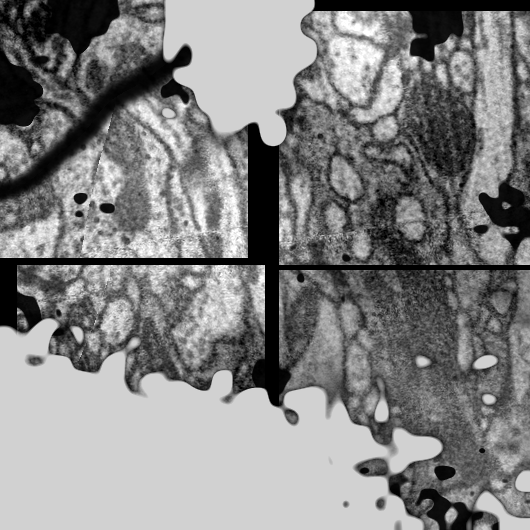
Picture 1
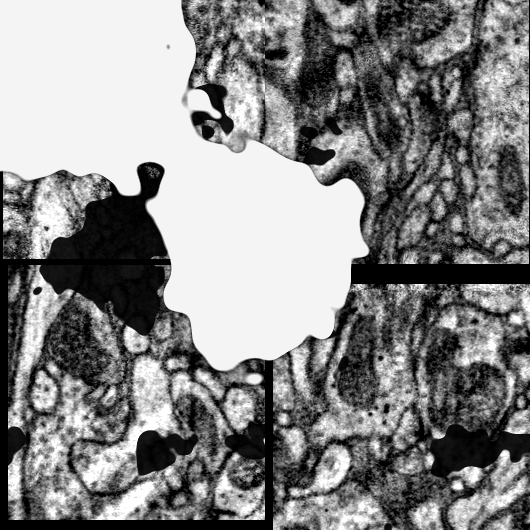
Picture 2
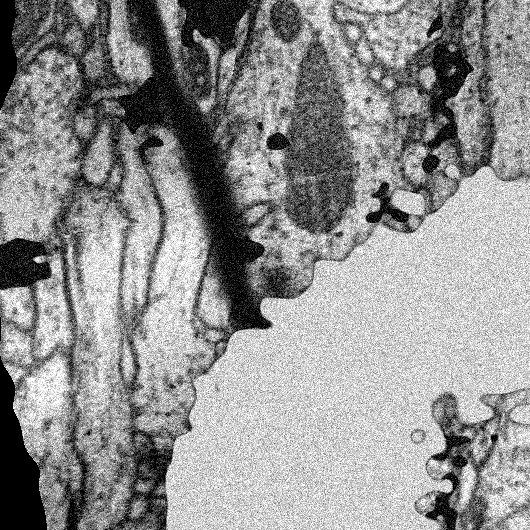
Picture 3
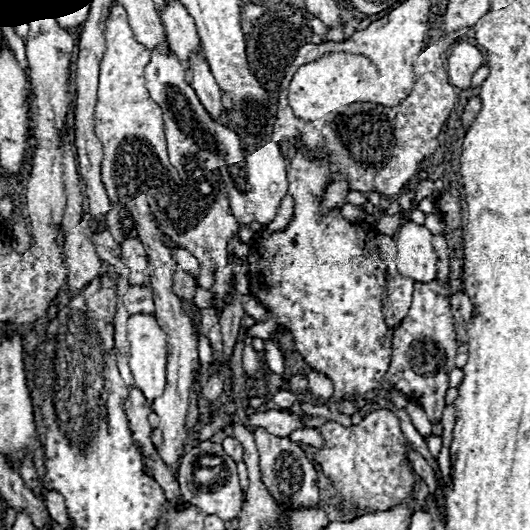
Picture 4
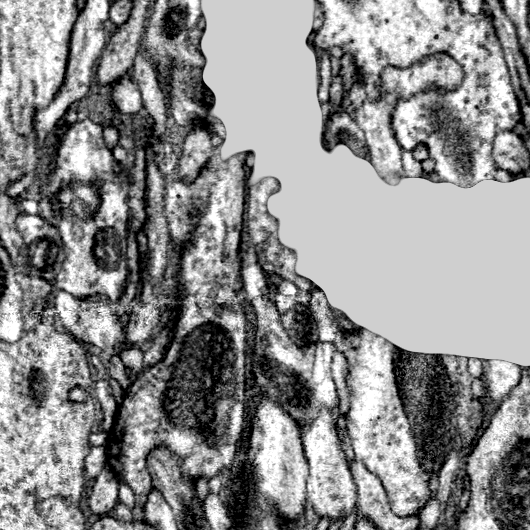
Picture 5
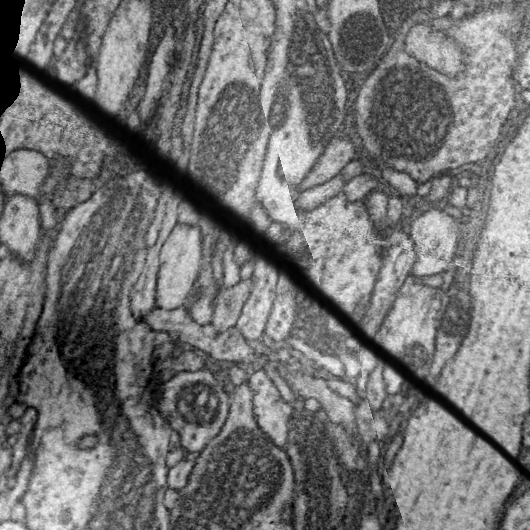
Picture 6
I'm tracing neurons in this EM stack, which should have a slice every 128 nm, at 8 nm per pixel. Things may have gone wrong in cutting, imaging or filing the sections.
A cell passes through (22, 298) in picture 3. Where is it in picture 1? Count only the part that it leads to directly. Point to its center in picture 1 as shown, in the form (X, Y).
(461, 75)

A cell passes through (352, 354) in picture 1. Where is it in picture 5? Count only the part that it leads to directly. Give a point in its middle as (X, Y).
(372, 502)

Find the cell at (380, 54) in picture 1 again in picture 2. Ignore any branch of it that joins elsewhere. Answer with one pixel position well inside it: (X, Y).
(104, 469)

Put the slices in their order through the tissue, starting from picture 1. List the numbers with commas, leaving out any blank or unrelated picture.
1, 2, 5, 6, 4, 3

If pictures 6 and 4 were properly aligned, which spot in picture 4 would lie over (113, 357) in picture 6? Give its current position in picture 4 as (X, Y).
(124, 453)

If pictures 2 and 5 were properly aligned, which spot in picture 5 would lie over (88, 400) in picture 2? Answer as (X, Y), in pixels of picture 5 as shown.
(451, 141)

